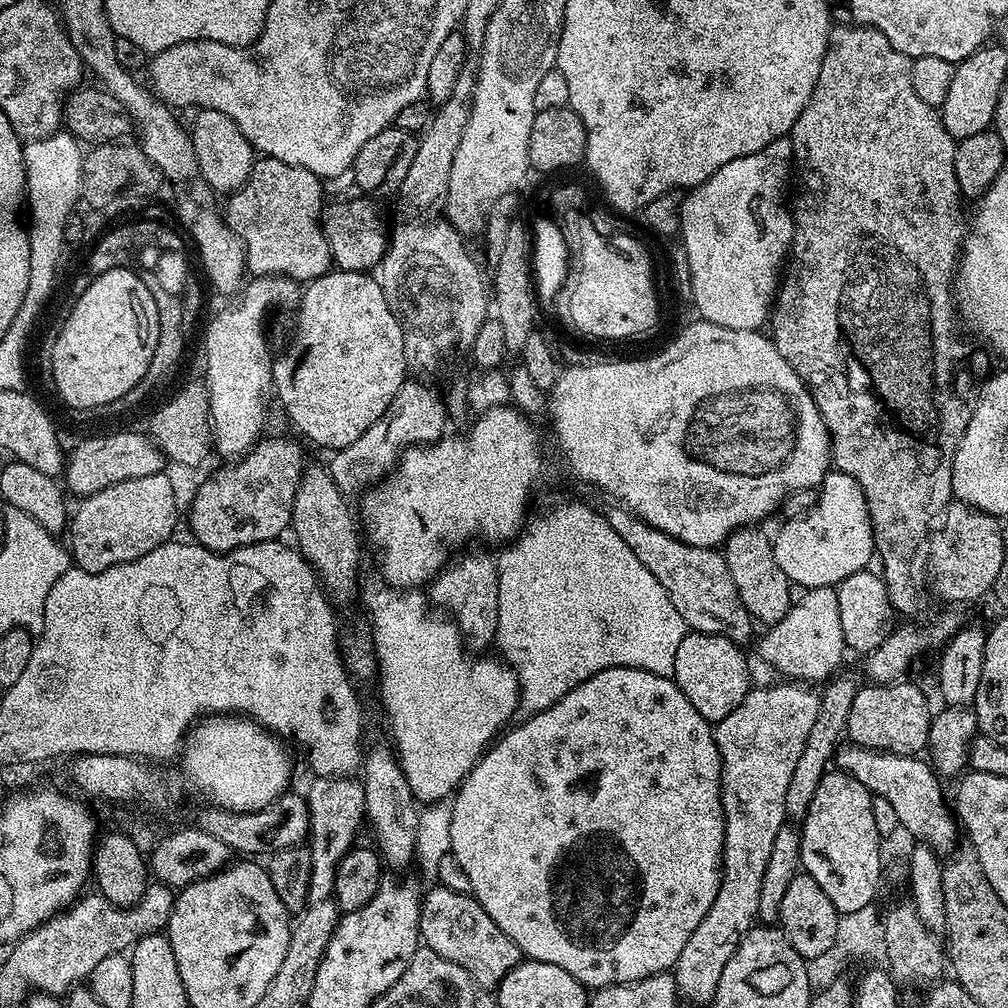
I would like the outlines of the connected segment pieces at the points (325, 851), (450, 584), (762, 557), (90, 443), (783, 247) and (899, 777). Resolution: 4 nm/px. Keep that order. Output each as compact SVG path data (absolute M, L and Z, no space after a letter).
M316 776L313 784L306 791L308 801L308 838L306 847L310 854L310 882L308 898L326 900L332 896L336 864L357 843L356 835L360 832L360 823L366 820L364 810L364 786L359 779L348 776Z
M464 552L453 559L431 581L430 600L437 609L451 614L464 637L467 647L484 648L491 645L498 630L498 574L495 559L484 552Z
M760 526L736 529L724 541L722 551L726 566L730 566L730 578L734 578L734 586L738 586L738 598L742 598L742 606L746 606L753 621L760 623L761 620L764 626L771 626L777 624L792 607L790 581L778 566L778 558L774 558L773 537L767 536L762 529Z
M108 432L105 436L92 436L89 440L82 441L66 456L62 480L67 491L71 495L73 492L76 498L83 498L98 490L106 490L106 486L126 482L130 478L146 478L150 474L164 472L164 453L152 441L151 435L143 435L139 436L136 432Z
M781 138L770 142L770 146L758 150L754 154L746 154L742 158L734 158L734 162L726 162L726 166L722 166L714 174L710 174L710 178L706 178L706 182L702 182L697 188L691 189L683 197L680 206L680 231L678 236L683 241L690 264L690 274L692 275L692 295L690 300L691 303L696 303L696 308L700 311L697 313L703 319L714 322L718 326L726 326L735 332L738 330L755 332L765 327L774 307L778 285L782 279L782 269L786 264L786 257L789 255L792 246L792 213L789 205L784 205L784 179L787 178L788 172L790 176L793 168L792 141L788 138Z
M844 742L836 749L834 764L839 771L849 772L873 796L884 796L894 811L898 813L898 822L903 831L912 836L920 836L923 843L932 848L940 858L947 858L956 851L958 839L958 821L953 809L944 801L944 792L940 789L941 777L934 771L927 759L915 756L899 756L873 748L863 748L851 742Z

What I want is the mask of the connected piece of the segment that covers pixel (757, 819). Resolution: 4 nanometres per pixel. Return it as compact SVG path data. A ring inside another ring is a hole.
M796 682L780 683L784 684L776 684L772 689L753 687L746 694L746 698L742 698L742 702L738 702L738 710L730 710L730 714L726 714L726 718L722 718L714 725L716 745L720 751L720 797L724 807L724 859L722 861L720 885L718 886L718 898L714 898L714 906L710 906L706 918L702 918L702 922L698 922L698 930L694 930L694 934L690 934L689 940L686 941L686 947L682 950L674 969L676 990L687 1003L689 1000L692 1004L711 1005L712 997L716 995L718 990L718 978L722 978L722 969L726 966L726 962L730 962L730 958L736 952L742 937L757 923L758 894L762 894L762 874L766 874L766 862L770 862L770 850L774 846L774 837L778 835L781 826L786 823L786 786L790 786L790 777L794 774L794 766L798 766L798 757L806 746L806 738L810 738L810 729L814 727L814 722L818 722L819 695L808 689L811 687L801 686Z

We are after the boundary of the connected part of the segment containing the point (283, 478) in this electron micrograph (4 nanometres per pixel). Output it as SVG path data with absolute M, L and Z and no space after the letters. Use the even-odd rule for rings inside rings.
M261 438L235 462L220 468L192 496L188 524L195 543L211 552L229 552L267 540L278 540L289 531L294 498L304 476L304 452L292 440Z

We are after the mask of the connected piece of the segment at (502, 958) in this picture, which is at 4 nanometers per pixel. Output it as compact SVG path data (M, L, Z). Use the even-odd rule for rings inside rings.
M432 886L423 893L420 901L420 938L423 947L434 950L434 954L442 954L442 958L454 962L454 966L462 966L462 970L466 970L466 974L470 974L470 978L474 978L478 986L489 990L495 989L502 978L506 978L506 974L510 974L510 970L514 970L514 966L522 960L520 948L510 937L502 934L502 930L498 930L494 918L486 914L475 896L449 888Z

